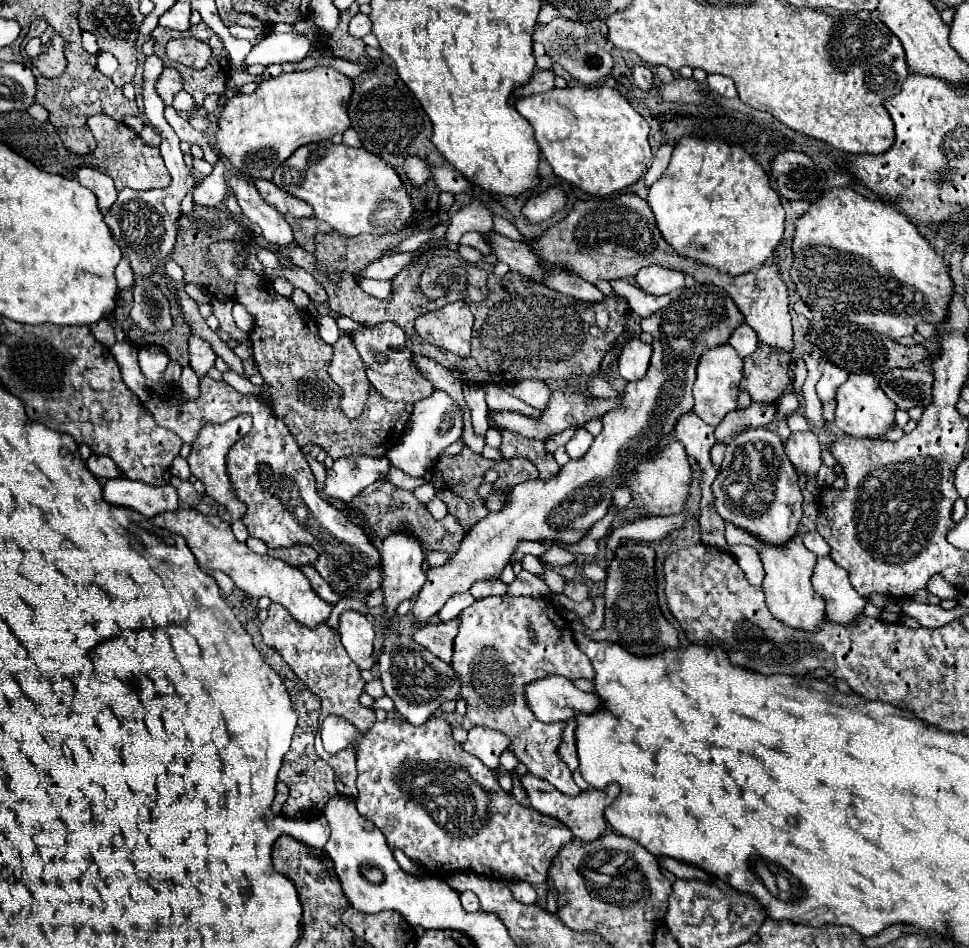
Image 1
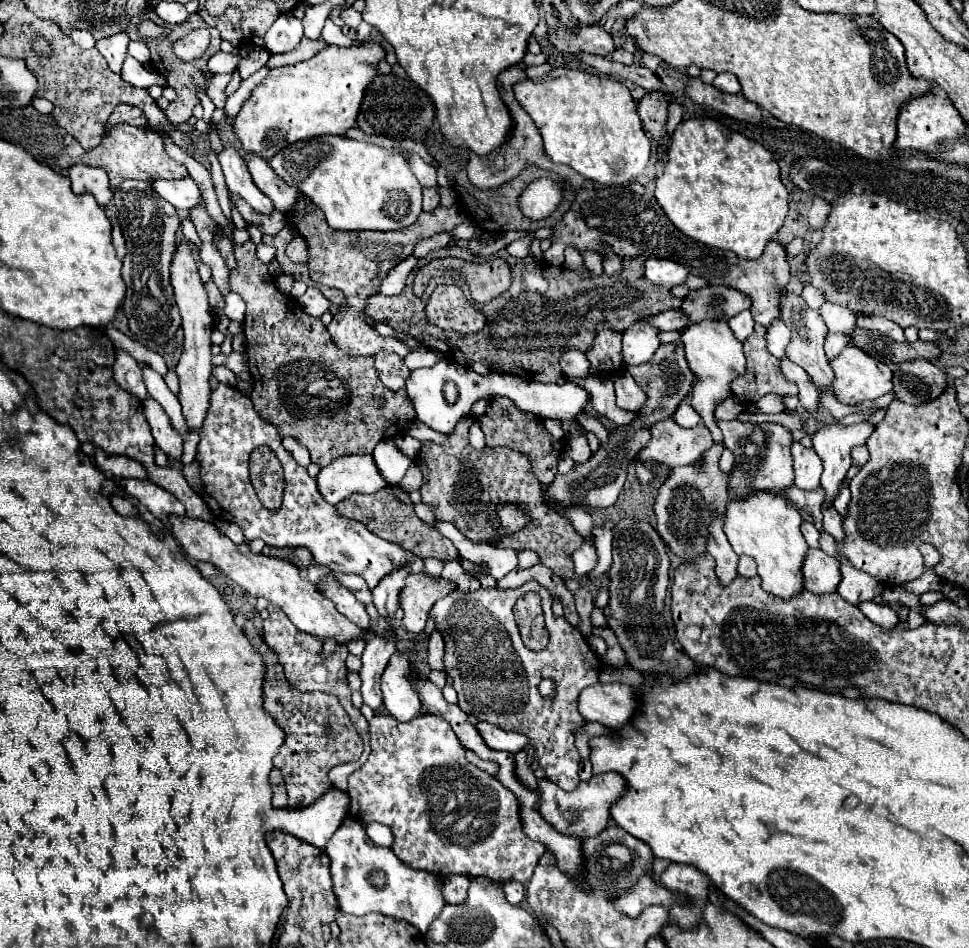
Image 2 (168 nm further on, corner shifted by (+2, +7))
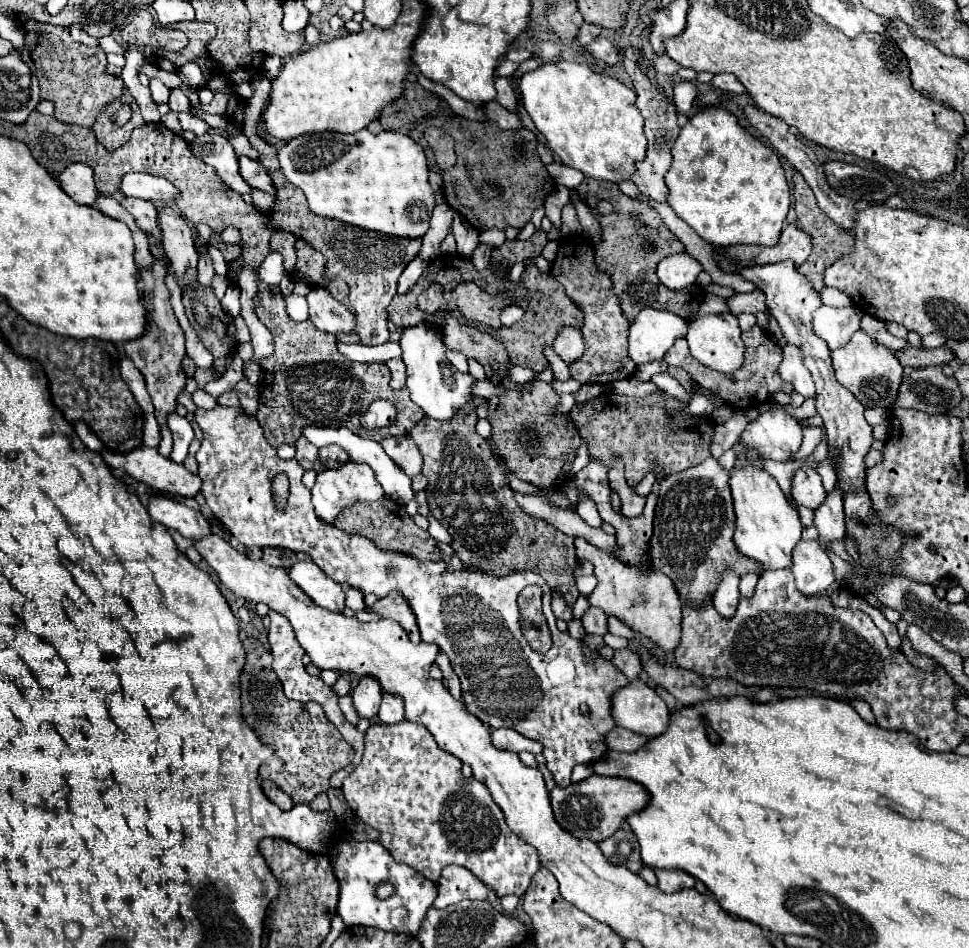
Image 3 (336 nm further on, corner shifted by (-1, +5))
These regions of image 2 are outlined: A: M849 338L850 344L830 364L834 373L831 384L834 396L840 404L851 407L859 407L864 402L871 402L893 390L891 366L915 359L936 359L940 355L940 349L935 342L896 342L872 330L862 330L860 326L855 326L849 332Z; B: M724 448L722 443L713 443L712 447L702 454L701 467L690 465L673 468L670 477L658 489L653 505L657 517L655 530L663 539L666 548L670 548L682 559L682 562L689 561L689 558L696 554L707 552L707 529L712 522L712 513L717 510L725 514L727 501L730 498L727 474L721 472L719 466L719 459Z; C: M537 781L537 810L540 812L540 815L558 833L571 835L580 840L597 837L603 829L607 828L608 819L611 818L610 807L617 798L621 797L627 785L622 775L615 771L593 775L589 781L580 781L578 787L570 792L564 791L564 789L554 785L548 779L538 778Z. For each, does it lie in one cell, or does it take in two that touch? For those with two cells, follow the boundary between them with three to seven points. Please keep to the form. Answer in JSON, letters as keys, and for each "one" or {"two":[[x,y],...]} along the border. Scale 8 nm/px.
{"A":{"two":[[850,344],[858,346],[890,366]]},"B":"one","C":"one"}

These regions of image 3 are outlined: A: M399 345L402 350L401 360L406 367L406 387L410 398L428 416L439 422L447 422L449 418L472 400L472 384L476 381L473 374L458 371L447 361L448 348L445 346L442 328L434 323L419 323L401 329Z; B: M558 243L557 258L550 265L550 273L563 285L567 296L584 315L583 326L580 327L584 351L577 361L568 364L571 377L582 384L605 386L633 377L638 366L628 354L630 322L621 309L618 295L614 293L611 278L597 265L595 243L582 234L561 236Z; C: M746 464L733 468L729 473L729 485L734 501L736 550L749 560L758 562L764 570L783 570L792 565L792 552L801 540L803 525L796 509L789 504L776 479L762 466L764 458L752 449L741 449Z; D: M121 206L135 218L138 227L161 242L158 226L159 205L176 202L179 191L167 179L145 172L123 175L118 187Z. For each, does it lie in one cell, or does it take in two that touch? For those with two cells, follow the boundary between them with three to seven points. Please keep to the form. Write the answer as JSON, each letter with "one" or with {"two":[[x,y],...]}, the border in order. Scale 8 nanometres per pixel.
{"A":"one","B":"one","C":"one","D":{"two":[[121,197],[143,198],[158,205]]}}

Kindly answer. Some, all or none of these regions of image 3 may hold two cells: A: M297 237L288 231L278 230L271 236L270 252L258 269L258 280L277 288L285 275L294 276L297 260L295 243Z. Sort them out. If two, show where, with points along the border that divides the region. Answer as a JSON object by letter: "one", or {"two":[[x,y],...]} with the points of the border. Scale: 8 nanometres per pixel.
{"A":{"two":[[272,252],[277,252],[282,257],[282,266],[287,273]]}}

